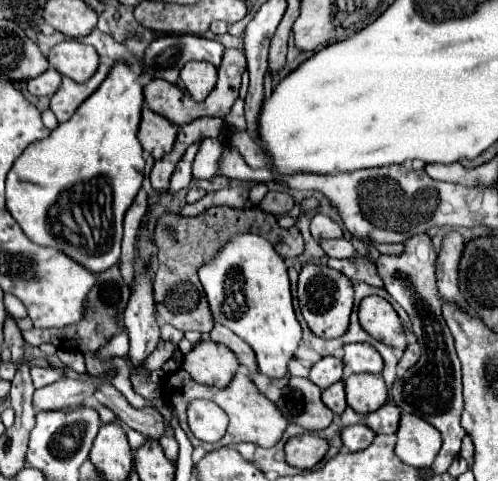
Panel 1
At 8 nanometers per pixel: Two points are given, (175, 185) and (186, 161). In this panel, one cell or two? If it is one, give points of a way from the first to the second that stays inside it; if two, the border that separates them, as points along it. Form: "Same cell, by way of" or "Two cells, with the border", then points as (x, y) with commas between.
Same cell, by way of (185, 173)

